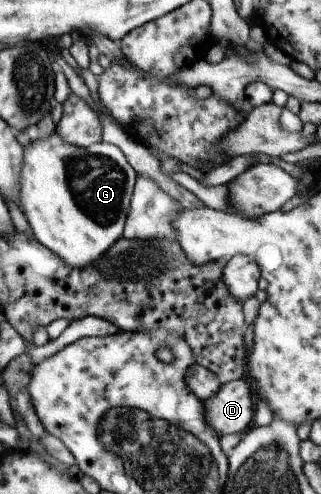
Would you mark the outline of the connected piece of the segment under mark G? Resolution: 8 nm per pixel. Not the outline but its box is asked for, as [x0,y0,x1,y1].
[21,133,138,270]

